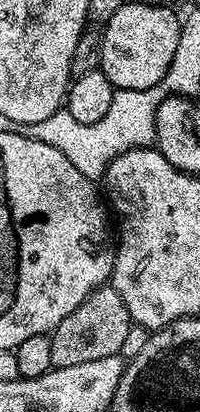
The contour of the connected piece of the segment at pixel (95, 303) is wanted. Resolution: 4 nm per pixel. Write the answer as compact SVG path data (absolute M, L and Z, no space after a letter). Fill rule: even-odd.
M112 287L96 289L63 323L53 328L49 337L51 345L52 368L75 367L75 363L90 361L96 357L115 357L122 352L121 348L129 341L131 322L127 303L119 299L119 291Z

